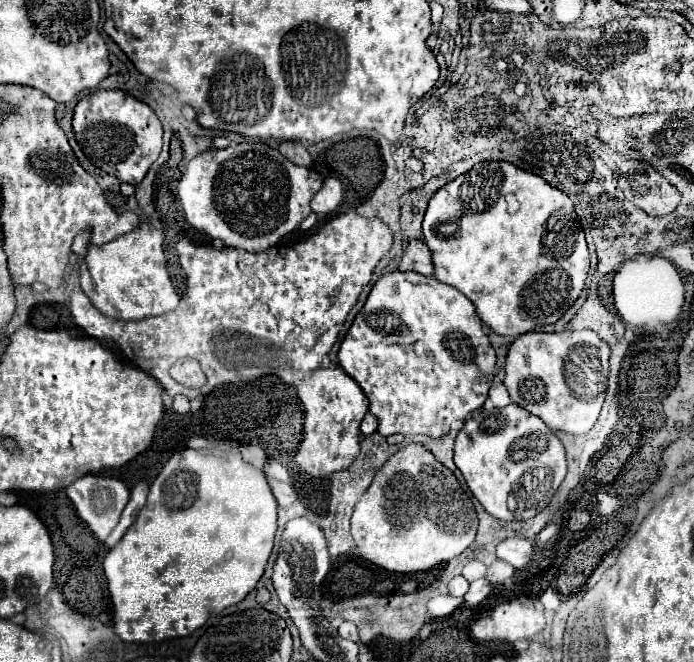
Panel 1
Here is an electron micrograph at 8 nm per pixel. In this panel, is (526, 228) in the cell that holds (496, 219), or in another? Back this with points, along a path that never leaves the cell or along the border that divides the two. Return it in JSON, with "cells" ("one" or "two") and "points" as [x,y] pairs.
{"cells":"one","points":[[521,226]]}

